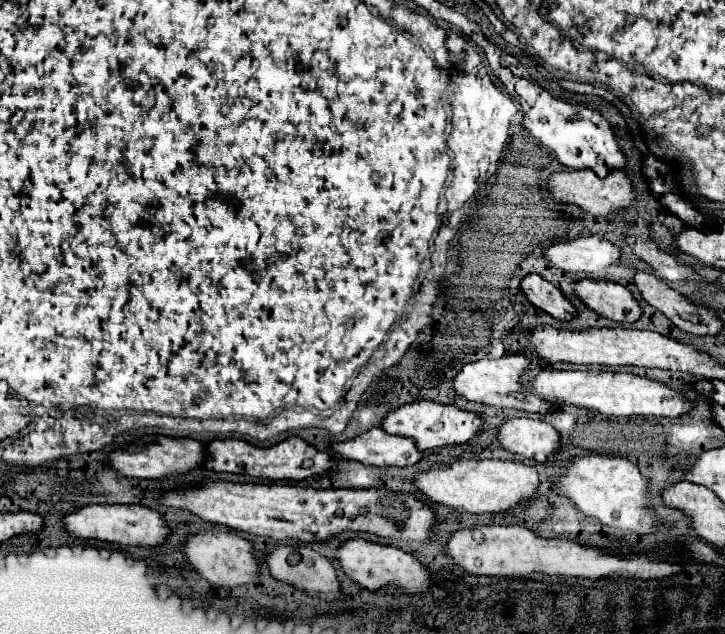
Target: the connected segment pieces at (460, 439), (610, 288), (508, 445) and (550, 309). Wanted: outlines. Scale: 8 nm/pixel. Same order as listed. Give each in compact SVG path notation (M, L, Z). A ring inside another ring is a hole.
M413 401L387 413L387 417L381 423L381 429L387 431L389 435L405 435L415 441L419 451L427 451L443 445L467 443L481 429L481 425L483 421L475 413L461 411L455 405L443 405L435 401Z
M581 279L573 285L573 291L589 309L601 317L619 323L633 323L641 315L641 307L633 293L619 283Z
M507 419L499 425L495 439L501 449L537 463L543 463L547 455L559 447L559 433L545 421L537 419Z
M529 273L521 279L521 291L535 307L547 311L549 315L561 321L569 321L575 315L575 309L569 305L567 297L557 287L553 287L549 281L535 273Z

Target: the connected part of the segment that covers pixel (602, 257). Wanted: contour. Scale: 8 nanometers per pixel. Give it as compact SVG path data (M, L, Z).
M595 235L571 241L557 241L543 249L543 259L571 273L599 273L619 261L619 249Z

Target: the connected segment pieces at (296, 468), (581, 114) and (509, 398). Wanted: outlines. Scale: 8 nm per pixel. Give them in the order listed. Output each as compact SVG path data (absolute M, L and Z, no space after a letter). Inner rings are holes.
M289 437L277 445L271 447L257 447L241 439L215 439L205 445L205 463L211 471L227 471L227 473L241 473L251 477L265 477L271 481L277 479L307 479L317 475L327 475L327 469L331 467L331 457L325 451L317 451L309 443L305 443L299 437Z
M541 93L537 103L529 107L523 115L523 127L535 139L539 139L547 149L551 149L559 163L569 169L593 169L599 177L605 177L609 169L623 169L625 157L613 137L611 125L593 109L561 103L559 99L551 97L549 93Z
M523 353L517 355L505 355L501 359L481 359L475 363L467 363L453 379L453 391L459 397L465 397L467 401L477 401L483 405L503 407L503 409L523 409L531 413L547 413L551 409L551 403L535 397L533 393L523 391L519 379L523 371L529 369L529 363Z

